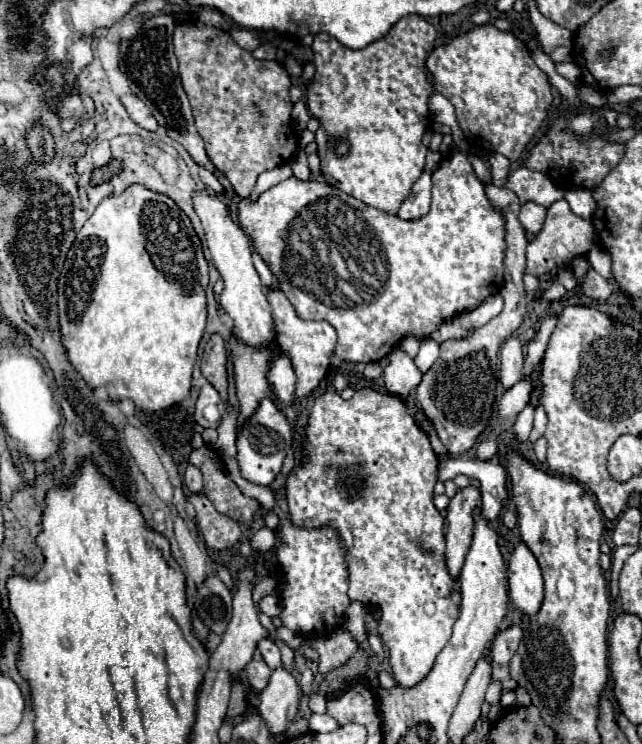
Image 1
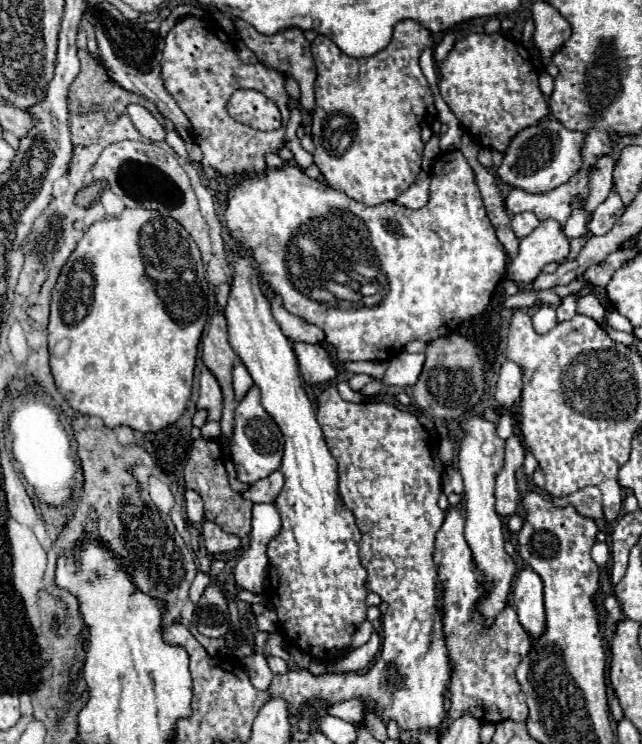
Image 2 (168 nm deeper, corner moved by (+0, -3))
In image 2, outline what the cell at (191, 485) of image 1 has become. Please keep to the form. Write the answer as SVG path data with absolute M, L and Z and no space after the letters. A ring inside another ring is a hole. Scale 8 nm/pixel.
M186 491L186 519L188 523L200 523L204 519L204 503L196 491Z

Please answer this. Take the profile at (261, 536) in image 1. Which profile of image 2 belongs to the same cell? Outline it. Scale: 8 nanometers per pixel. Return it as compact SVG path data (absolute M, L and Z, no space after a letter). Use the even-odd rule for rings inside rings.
M204 521L202 523L202 537L204 537L204 547L208 549L210 555L224 553L224 551L234 551L234 549L240 547L240 539L238 537L224 533L212 521Z

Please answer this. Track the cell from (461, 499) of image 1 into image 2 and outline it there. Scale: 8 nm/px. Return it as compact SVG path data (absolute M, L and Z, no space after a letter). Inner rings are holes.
M450 507L446 513L446 519L442 527L436 533L436 547L434 547L434 563L438 567L438 577L444 585L444 603L442 603L442 631L444 631L444 641L448 647L448 657L452 663L452 679L450 679L450 709L448 715L450 719L458 719L460 715L476 715L480 723L500 723L506 719L512 721L526 721L528 719L528 707L526 707L526 697L524 691L516 679L516 667L528 655L530 651L530 635L522 629L518 623L516 611L506 605L504 611L496 617L496 623L480 635L480 615L476 615L476 607L480 605L480 599L484 599L484 575L480 575L472 551L464 539L464 519L456 507Z

